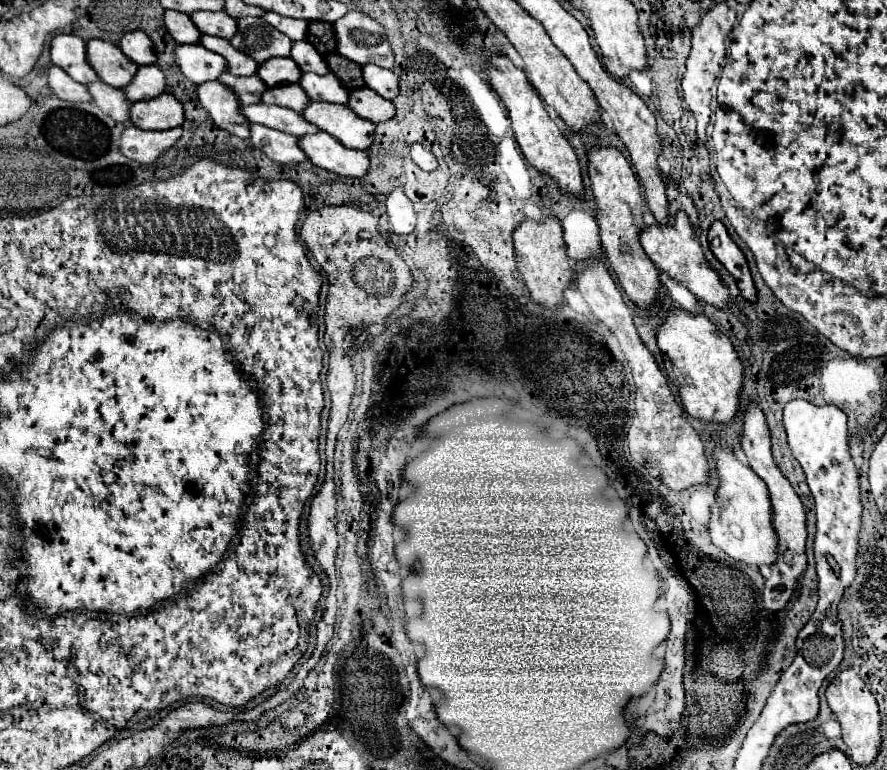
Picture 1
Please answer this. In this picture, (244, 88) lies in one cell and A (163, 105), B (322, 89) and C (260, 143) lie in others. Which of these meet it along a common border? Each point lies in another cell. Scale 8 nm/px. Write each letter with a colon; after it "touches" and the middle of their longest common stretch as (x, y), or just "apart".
A: apart
B: apart
C: apart

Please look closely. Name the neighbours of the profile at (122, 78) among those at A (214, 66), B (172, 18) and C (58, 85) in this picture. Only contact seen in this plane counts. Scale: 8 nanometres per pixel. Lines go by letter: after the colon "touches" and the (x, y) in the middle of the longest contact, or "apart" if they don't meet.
A: apart
B: apart
C: apart

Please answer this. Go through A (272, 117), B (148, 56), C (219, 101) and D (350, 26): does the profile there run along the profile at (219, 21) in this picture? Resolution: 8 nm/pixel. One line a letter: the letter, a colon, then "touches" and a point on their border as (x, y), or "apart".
A: apart
B: apart
C: apart
D: apart

